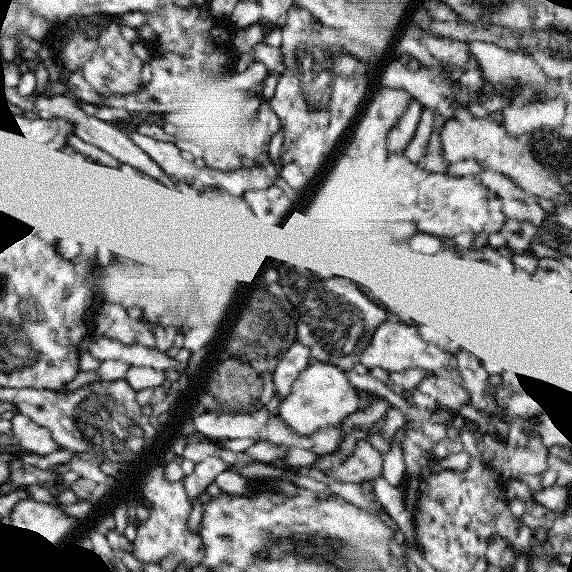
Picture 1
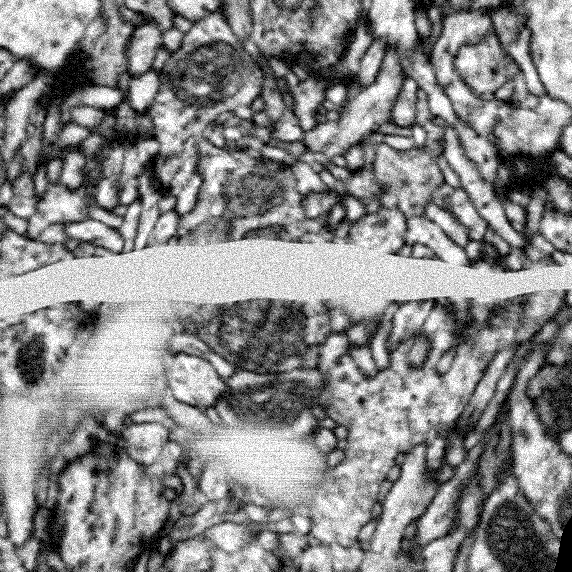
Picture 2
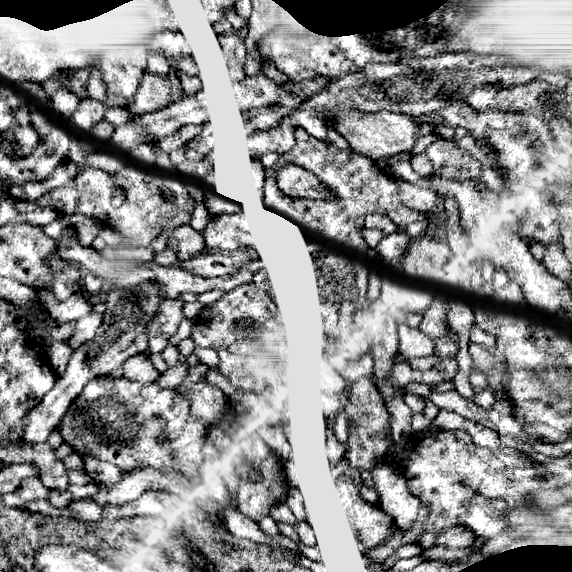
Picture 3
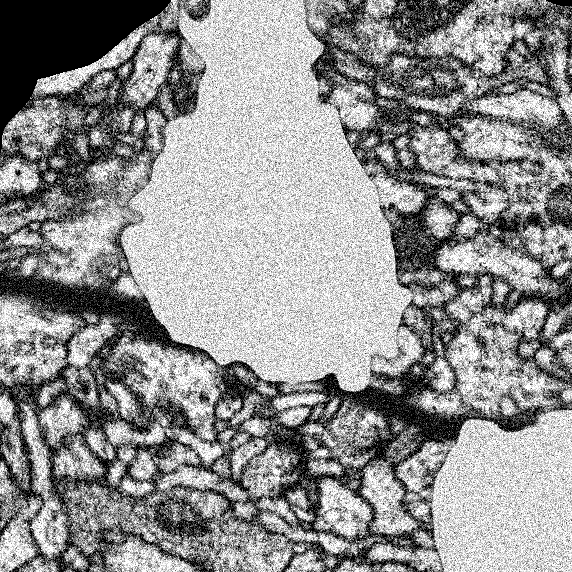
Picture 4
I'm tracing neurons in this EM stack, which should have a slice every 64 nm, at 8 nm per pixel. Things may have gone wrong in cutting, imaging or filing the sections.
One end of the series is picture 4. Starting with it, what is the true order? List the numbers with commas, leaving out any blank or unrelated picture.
4, 3, 2, 1

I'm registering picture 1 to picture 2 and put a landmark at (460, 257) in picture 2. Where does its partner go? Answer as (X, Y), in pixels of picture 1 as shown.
(291, 132)

